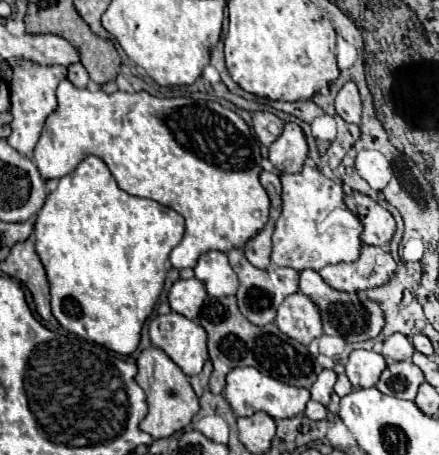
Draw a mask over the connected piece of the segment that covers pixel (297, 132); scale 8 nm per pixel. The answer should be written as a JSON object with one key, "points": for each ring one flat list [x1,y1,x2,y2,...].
{"points":[[288,122,268,152,268,158,278,166,280,172,302,172,304,160,308,158,308,142,302,128,294,122]]}

